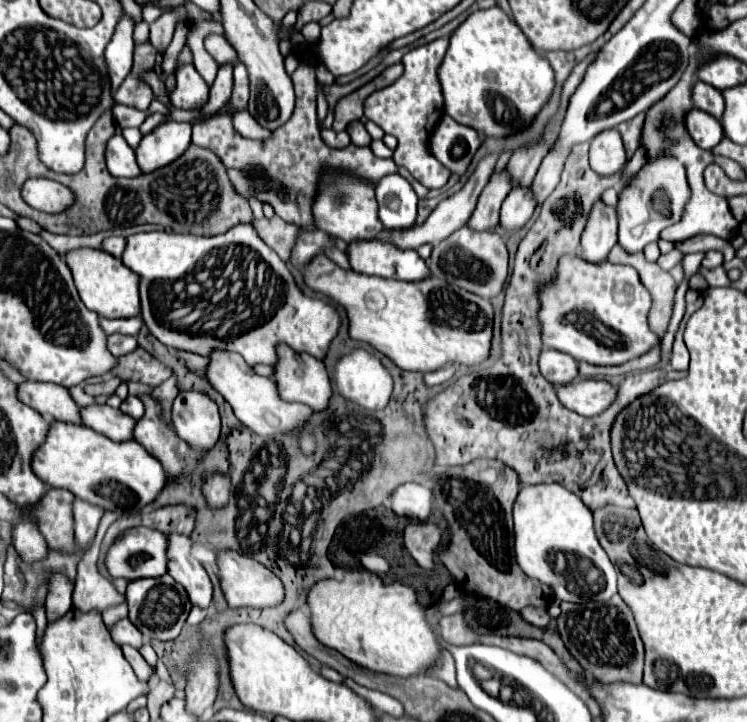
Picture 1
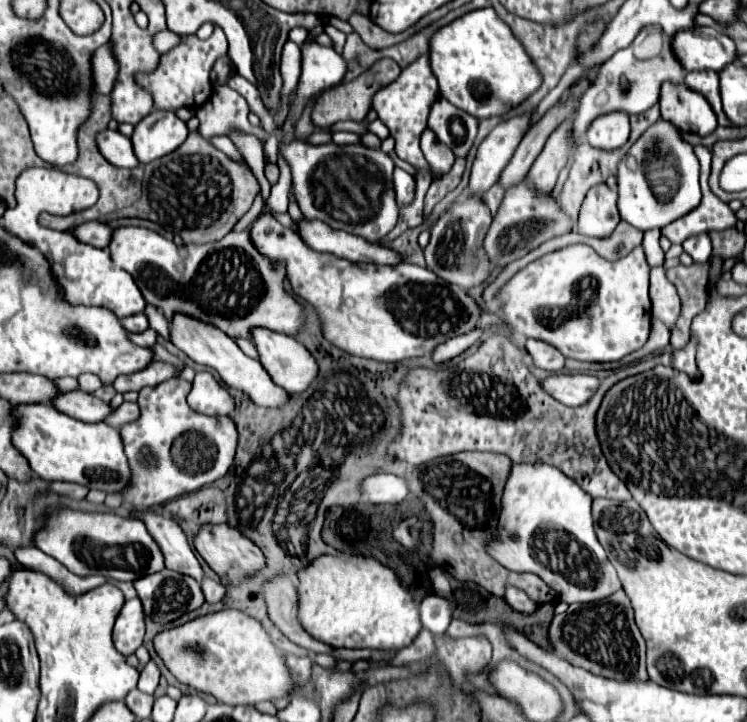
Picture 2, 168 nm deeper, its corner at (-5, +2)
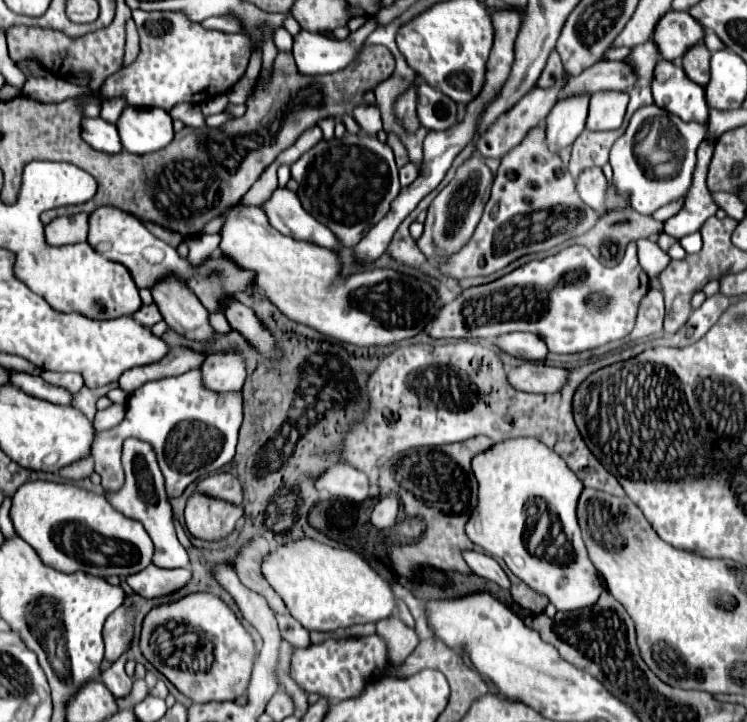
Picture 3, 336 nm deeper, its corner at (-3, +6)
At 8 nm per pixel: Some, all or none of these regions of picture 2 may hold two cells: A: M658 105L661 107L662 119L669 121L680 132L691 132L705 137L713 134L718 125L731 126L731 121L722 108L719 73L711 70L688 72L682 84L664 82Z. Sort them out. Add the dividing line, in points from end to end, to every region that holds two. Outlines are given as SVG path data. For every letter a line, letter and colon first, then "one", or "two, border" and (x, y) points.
A: two, border (683, 83), (694, 89), (706, 100), (713, 110), (718, 124)

